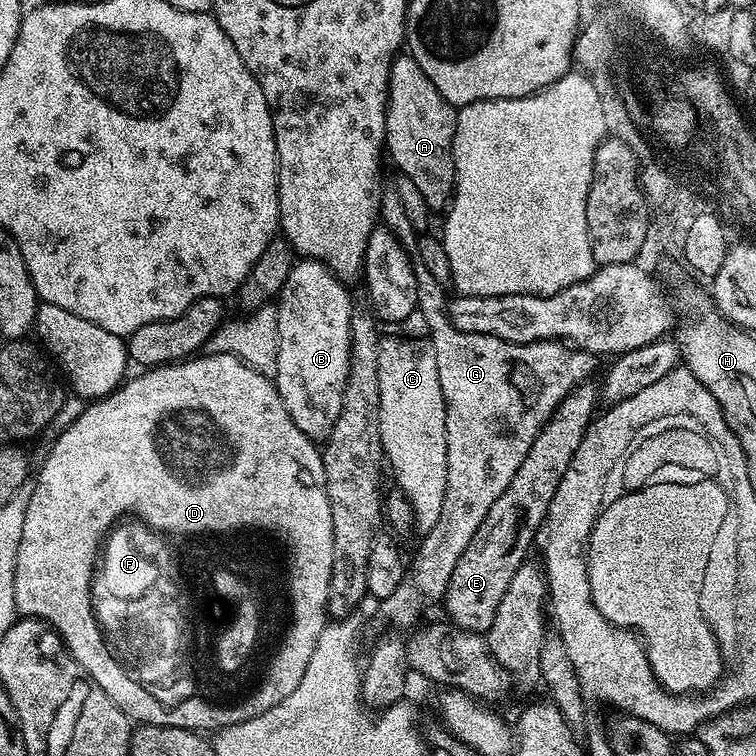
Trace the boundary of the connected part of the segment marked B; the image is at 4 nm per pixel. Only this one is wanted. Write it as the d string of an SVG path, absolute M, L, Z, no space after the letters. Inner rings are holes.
M301 259L292 267L286 291L279 297L276 330L280 333L280 349L276 359L274 383L284 399L288 413L301 430L317 442L327 441L334 422L342 410L344 391L350 370L350 326L354 315L349 285L321 260Z

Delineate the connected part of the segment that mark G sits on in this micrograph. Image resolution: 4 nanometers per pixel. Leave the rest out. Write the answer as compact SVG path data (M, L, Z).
M447 315L431 317L432 333L430 343L436 348L440 359L440 379L444 386L444 398L448 402L448 471L444 486L444 505L438 522L427 529L428 537L420 544L416 558L411 559L410 571L404 575L398 590L387 596L379 605L380 612L396 624L415 625L424 612L427 600L443 597L458 558L470 546L470 538L478 534L478 526L490 514L490 506L502 498L506 486L518 474L522 458L530 454L534 438L543 430L544 424L554 414L554 410L596 368L597 357L593 353L558 340L539 340L529 344L508 342L490 334L463 332L452 324Z

